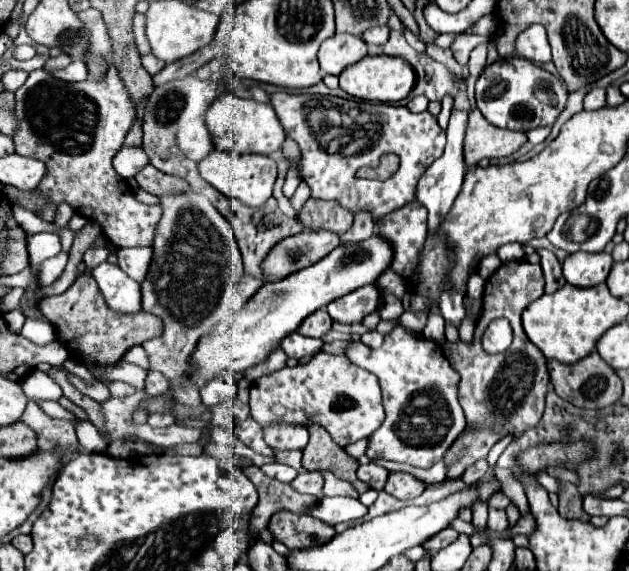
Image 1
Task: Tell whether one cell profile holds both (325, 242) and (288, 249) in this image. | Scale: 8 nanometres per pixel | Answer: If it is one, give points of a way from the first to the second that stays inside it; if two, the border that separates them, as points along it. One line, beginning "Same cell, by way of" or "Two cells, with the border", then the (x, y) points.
Same cell, by way of (306, 249)

